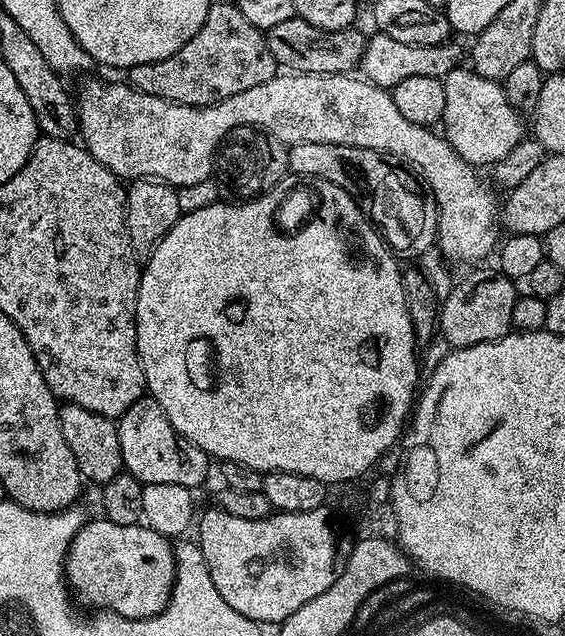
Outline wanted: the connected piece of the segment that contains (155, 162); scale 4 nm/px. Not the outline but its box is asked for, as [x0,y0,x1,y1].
[75,72,499,262]

